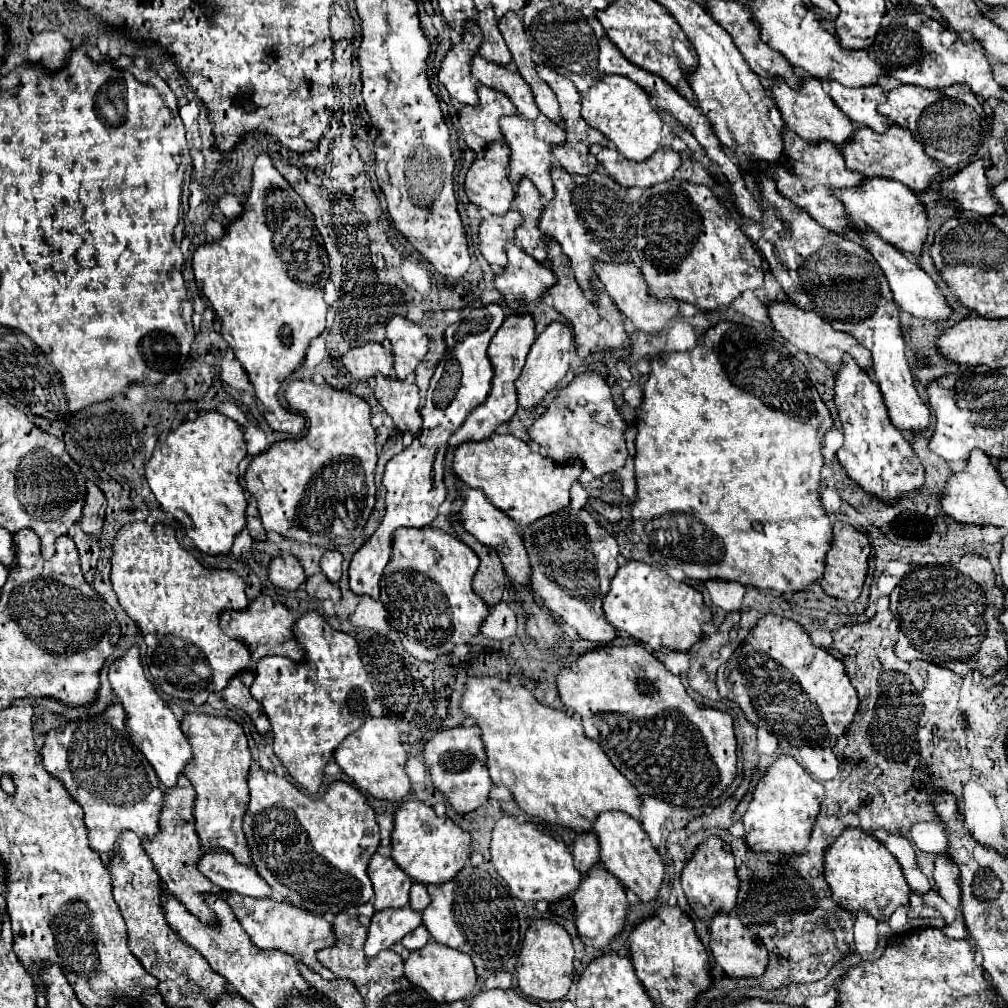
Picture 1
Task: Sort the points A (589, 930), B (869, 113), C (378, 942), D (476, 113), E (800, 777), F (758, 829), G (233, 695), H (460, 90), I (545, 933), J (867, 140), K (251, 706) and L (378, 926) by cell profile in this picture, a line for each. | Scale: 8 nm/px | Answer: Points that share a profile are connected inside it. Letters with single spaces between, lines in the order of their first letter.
A
B
C L
D
E F
G K
H
I
J

